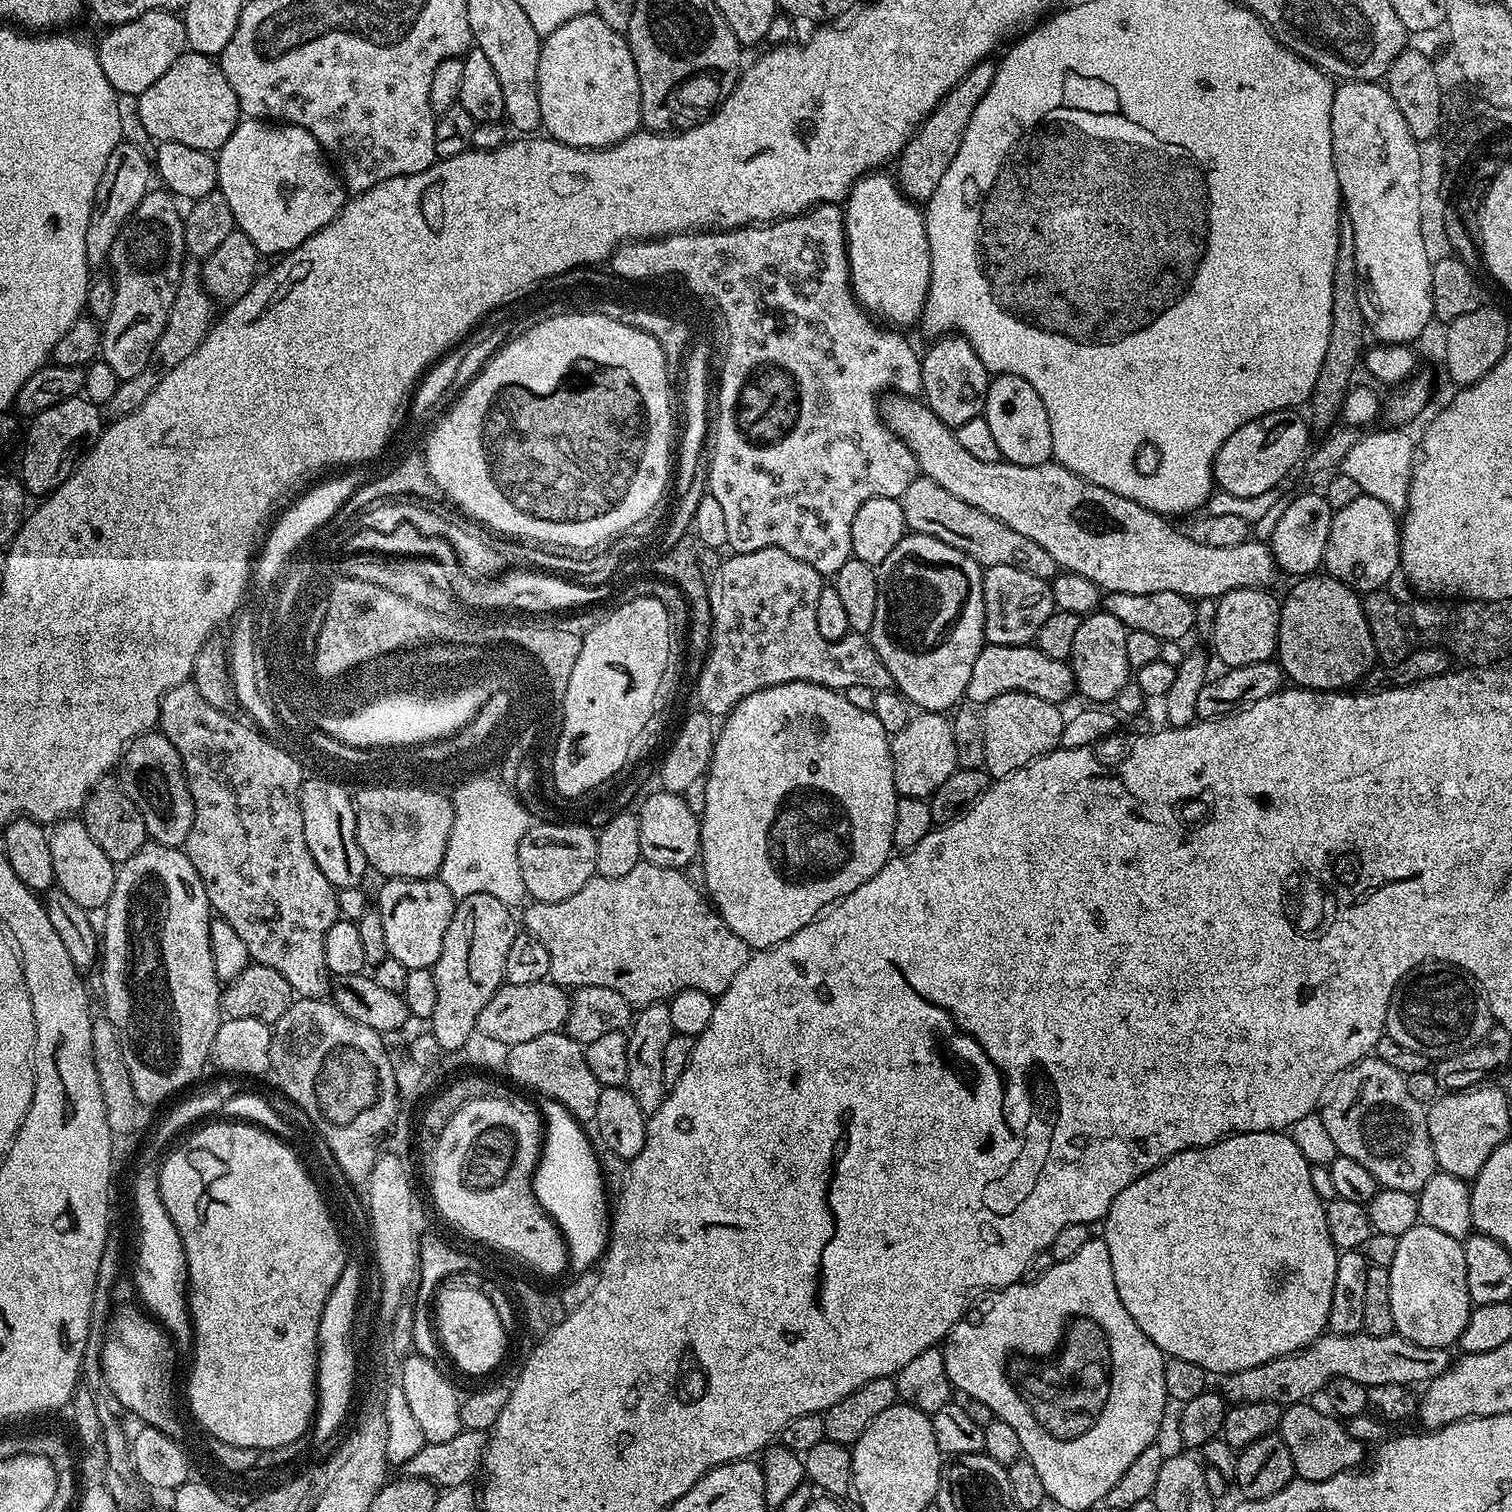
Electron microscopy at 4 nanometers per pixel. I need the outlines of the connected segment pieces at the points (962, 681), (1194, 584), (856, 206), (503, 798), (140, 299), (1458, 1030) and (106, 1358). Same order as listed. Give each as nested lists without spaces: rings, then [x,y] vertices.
[[[914,532],[905,534],[898,546],[886,554],[884,561],[878,565],[876,581],[878,607],[874,609],[870,639],[878,658],[882,658],[886,670],[890,670],[895,691],[909,705],[925,712],[944,714],[955,709],[965,699],[974,662],[986,643],[982,598],[984,568],[974,558],[970,558],[970,554],[933,536]]]
[[[899,394],[885,395],[880,404],[880,417],[899,440],[906,442],[916,458],[917,469],[938,482],[942,490],[950,490],[954,498],[970,502],[970,506],[998,518],[998,522],[1038,542],[1038,546],[1042,546],[1042,550],[1046,550],[1046,554],[1050,554],[1063,571],[1090,578],[1090,582],[1097,584],[1105,593],[1158,594],[1162,590],[1170,590],[1197,601],[1219,598],[1239,588],[1268,588],[1271,580],[1278,576],[1276,560],[1267,543],[1259,544],[1256,538],[1249,538],[1238,546],[1210,546],[1200,538],[1191,540],[1159,512],[1146,510],[1146,506],[1090,482],[1087,475],[1071,467],[1055,462],[1018,466],[1003,459],[998,462],[978,462],[978,458],[971,456],[958,442],[955,431],[945,426],[928,409],[923,399]]]
[[[873,170],[867,176],[861,176],[843,205],[848,268],[852,274],[852,290],[861,305],[869,313],[880,312],[879,319],[889,325],[904,326],[900,324],[912,324],[915,320],[917,323],[924,315],[930,286],[930,242],[926,236],[923,211],[901,192],[899,183],[893,177],[891,180],[886,173],[884,170]]]
[[[490,783],[472,784],[460,792],[457,800],[456,828],[452,844],[442,858],[442,866],[438,878],[457,898],[470,894],[494,894],[498,902],[506,902],[510,906],[523,905],[528,891],[522,882],[522,870],[518,870],[518,846],[530,827],[530,815],[520,800],[503,783],[496,786]]]
[[[149,190],[138,202],[134,214],[128,217],[122,226],[118,238],[108,255],[107,263],[112,264],[110,275],[116,282],[114,307],[110,309],[110,318],[102,324],[102,359],[114,370],[119,380],[134,378],[141,370],[146,370],[148,359],[152,357],[154,346],[162,334],[180,285],[180,275],[184,269],[186,253],[184,251],[184,217],[182,208],[167,190]]]
[[[1429,962],[1407,972],[1396,985],[1384,1026],[1386,1034],[1398,1046],[1439,1062],[1478,1046],[1493,1028],[1494,1021],[1488,999],[1461,969],[1447,962]]]
[[[133,1302],[133,1304],[120,1304],[117,1303],[112,1310],[112,1319],[109,1322],[108,1333],[106,1334],[106,1342],[102,1348],[102,1370],[104,1371],[104,1382],[107,1391],[112,1391],[112,1396],[125,1408],[128,1412],[133,1412],[141,1421],[141,1425],[149,1428],[157,1428],[162,1434],[171,1436],[173,1438],[179,1437],[182,1432],[182,1428],[177,1424],[176,1419],[172,1415],[172,1407],[168,1403],[168,1376],[171,1372],[172,1365],[172,1352],[169,1351],[168,1347],[168,1333],[161,1327],[159,1323],[149,1313],[145,1312],[139,1303]]]

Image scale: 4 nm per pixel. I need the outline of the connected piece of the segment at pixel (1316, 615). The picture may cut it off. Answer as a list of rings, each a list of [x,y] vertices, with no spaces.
[[[1309,574],[1293,584],[1280,605],[1276,643],[1278,663],[1285,677],[1293,685],[1321,692],[1359,685],[1378,660],[1361,597],[1327,574]]]

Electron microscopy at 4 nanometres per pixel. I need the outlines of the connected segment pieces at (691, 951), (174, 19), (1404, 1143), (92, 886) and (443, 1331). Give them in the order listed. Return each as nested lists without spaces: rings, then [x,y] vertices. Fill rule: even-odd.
[[[641,862],[630,874],[622,874],[622,878],[594,875],[578,894],[570,894],[570,898],[562,898],[562,902],[532,902],[524,910],[523,927],[538,938],[538,942],[546,946],[546,954],[550,954],[548,975],[553,984],[565,990],[602,986],[622,994],[633,1006],[659,1004],[682,990],[702,990],[714,998],[721,996],[726,986],[734,982],[738,970],[746,966],[750,955],[748,944],[726,926],[705,893],[694,887],[679,868]]]
[[[175,11],[170,12],[147,12],[138,18],[134,18],[125,24],[118,24],[107,29],[108,32],[101,38],[98,43],[98,51],[100,54],[100,65],[102,66],[102,74],[106,74],[106,82],[110,82],[110,86],[114,86],[114,90],[121,97],[132,96],[131,98],[139,98],[146,90],[150,90],[150,86],[154,86],[154,82],[158,82],[158,78],[162,78],[162,74],[166,74],[166,70],[170,70],[170,66],[174,66],[174,62],[178,62],[178,58],[188,48],[188,39],[186,38],[186,30],[184,29],[184,21]]]
[[[1365,1058],[1352,1065],[1352,1067],[1346,1069],[1340,1073],[1338,1079],[1335,1081],[1334,1087],[1331,1089],[1330,1095],[1327,1097],[1326,1103],[1322,1108],[1322,1115],[1324,1117],[1324,1125],[1326,1131],[1330,1134],[1330,1139],[1334,1141],[1337,1153],[1345,1156],[1346,1158],[1354,1158],[1354,1162],[1362,1162],[1362,1166],[1366,1166],[1366,1170],[1370,1170],[1370,1174],[1374,1174],[1377,1185],[1393,1188],[1394,1190],[1406,1190],[1407,1192],[1419,1193],[1422,1190],[1422,1186],[1426,1186],[1426,1182],[1430,1182],[1430,1178],[1437,1172],[1436,1159],[1434,1158],[1434,1146],[1430,1142],[1430,1130],[1428,1129],[1428,1113],[1425,1105],[1418,1102],[1418,1098],[1413,1098],[1410,1095],[1410,1090],[1406,1090],[1406,1082],[1404,1081],[1404,1075],[1398,1070],[1394,1070],[1394,1066],[1386,1066],[1386,1062],[1375,1058]]]
[[[65,818],[51,829],[48,837],[50,855],[54,858],[55,887],[61,888],[78,906],[89,910],[103,909],[114,890],[117,865],[113,864],[106,854],[102,854],[102,846],[90,838],[90,830],[86,830],[83,819]]]
[[[445,1288],[434,1300],[434,1328],[443,1351],[448,1351],[453,1362],[472,1376],[484,1376],[487,1372],[494,1371],[503,1362],[504,1352],[509,1351],[509,1341],[502,1326],[502,1319],[487,1291],[479,1292],[476,1288],[448,1288],[445,1292],[444,1290]]]

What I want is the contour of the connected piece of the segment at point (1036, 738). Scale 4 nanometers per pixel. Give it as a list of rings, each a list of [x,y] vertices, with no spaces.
[[[1007,692],[998,698],[994,698],[988,704],[983,705],[984,733],[986,734],[986,758],[984,759],[984,771],[989,777],[999,778],[1008,776],[1014,770],[1025,768],[1031,760],[1055,752],[1060,747],[1062,738],[1062,726],[1064,725],[1065,713],[1060,713],[1057,705],[1046,702],[1042,698],[1034,698],[1034,694],[1025,692]]]

